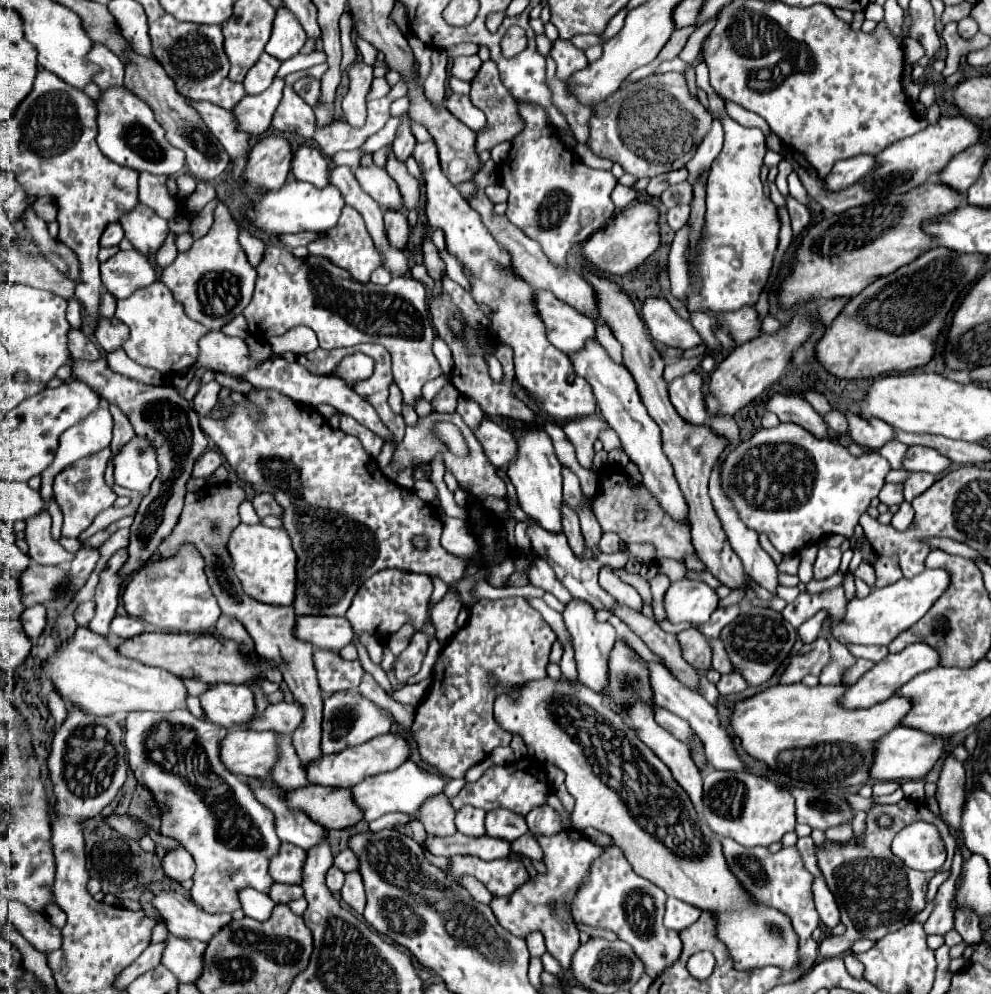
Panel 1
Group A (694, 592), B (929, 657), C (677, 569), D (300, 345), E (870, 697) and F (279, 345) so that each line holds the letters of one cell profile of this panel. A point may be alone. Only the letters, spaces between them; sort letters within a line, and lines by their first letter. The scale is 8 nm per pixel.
A
B E
C
D F

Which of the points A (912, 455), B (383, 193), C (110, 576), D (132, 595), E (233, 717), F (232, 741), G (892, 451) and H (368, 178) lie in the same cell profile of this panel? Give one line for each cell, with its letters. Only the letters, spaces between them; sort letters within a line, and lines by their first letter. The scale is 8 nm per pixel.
A
B H
C
D
E
F
G

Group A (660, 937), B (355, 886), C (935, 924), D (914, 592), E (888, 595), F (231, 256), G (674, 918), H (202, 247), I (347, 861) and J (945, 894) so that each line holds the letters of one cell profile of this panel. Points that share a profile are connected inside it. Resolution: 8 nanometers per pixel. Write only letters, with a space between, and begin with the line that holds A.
A
B
C J
D E
F H
G
I

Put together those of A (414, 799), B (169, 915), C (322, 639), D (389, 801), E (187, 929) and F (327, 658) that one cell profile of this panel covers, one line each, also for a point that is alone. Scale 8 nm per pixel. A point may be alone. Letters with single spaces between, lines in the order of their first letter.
A D
B E
C
F

